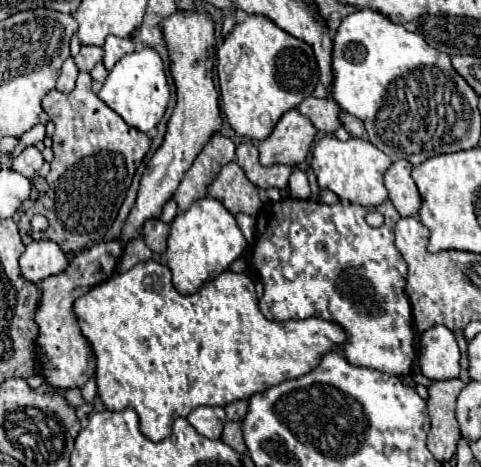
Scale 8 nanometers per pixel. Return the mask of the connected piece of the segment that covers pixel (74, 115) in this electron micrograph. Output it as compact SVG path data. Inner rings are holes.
M87 72L79 74L73 92L63 94L51 90L43 98L43 110L55 124L55 158L47 176L49 192L19 218L19 230L21 234L33 236L33 240L57 242L65 254L79 252L81 248L103 240L105 232L117 218L125 192L131 186L133 174L145 158L151 140L139 130L133 130L121 122L121 116L105 106L105 102L91 90L91 76ZM77 194L79 198L73 198ZM33 214L47 216L51 228L35 234L29 224Z

